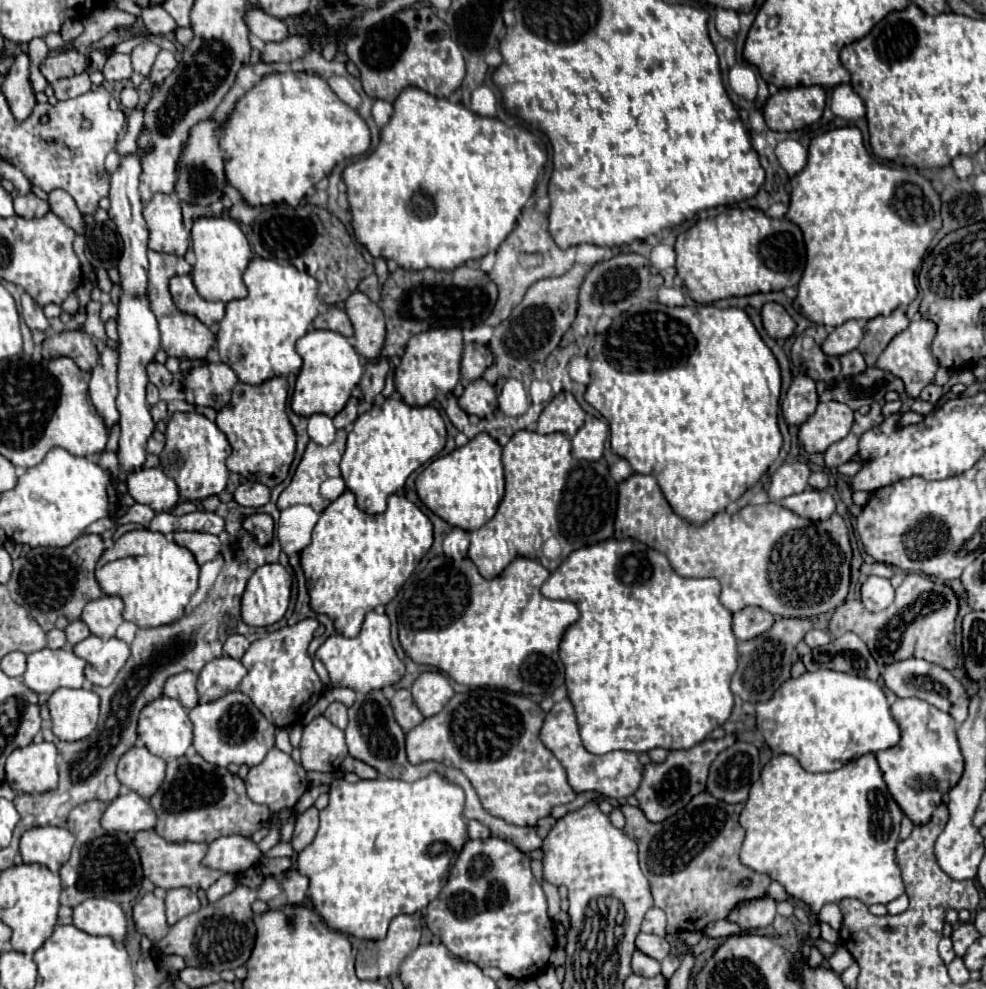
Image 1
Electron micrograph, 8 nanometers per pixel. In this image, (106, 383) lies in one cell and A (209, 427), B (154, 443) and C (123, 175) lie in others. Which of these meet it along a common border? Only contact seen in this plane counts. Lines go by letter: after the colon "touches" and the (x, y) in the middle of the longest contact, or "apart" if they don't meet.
A: apart
B: apart
C: touches (116, 386)

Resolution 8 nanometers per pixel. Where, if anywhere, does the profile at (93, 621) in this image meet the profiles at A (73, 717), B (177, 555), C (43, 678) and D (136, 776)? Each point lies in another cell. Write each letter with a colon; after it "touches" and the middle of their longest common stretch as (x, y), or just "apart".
A: apart
B: touches (113, 595)
C: apart
D: apart

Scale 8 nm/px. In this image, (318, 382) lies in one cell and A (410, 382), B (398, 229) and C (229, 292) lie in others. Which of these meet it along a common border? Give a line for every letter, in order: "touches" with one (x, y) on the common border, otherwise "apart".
A: apart
B: apart
C: apart

